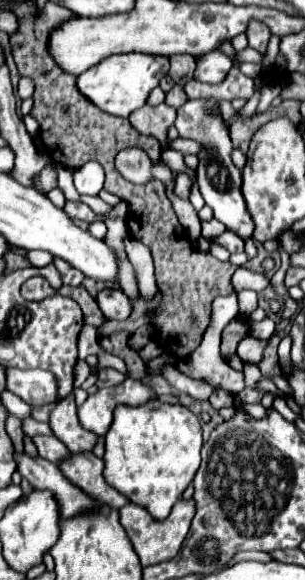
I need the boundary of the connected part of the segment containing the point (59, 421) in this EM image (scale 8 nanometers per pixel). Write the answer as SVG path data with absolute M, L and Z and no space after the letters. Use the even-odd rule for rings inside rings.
M74 393L70 397L58 401L50 415L50 427L54 435L72 451L72 453L86 453L92 451L98 435L90 433L88 429L82 429L78 415L76 415L76 405L74 405Z

